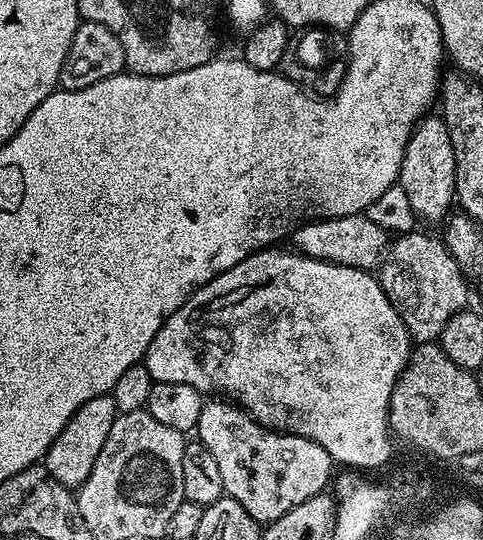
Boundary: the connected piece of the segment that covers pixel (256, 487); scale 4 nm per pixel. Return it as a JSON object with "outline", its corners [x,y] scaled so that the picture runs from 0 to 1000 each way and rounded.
{"outline":[[[435,739],[420,748],[406,809],[447,848],[447,865],[455,865],[455,887],[464,887],[466,919],[489,924],[489,931],[497,931],[497,939],[505,939],[505,946],[513,946],[513,954],[522,954],[522,961],[536,969],[580,961],[580,954],[596,954],[605,939],[621,939],[621,931],[669,911],[677,904],[675,896],[685,896],[696,869],[694,856],[683,852],[679,835],[671,835],[663,820],[636,809],[615,809],[609,802],[555,794],[507,757],[468,739]]]}

